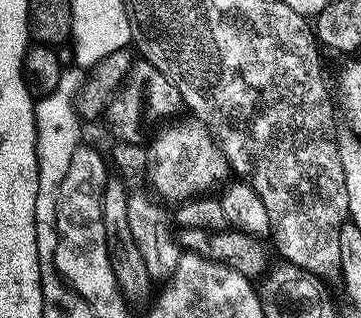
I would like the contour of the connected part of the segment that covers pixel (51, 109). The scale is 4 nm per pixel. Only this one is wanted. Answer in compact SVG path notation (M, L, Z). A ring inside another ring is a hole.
M65 68L61 72L61 80L57 80L57 88L49 96L35 102L35 151L37 152L37 204L35 205L35 231L37 232L37 260L41 270L57 268L55 249L59 247L57 232L57 204L61 192L61 180L65 180L65 172L69 172L69 164L73 160L73 152L84 141L84 123L77 109L77 99L83 90L85 74L78 68Z

